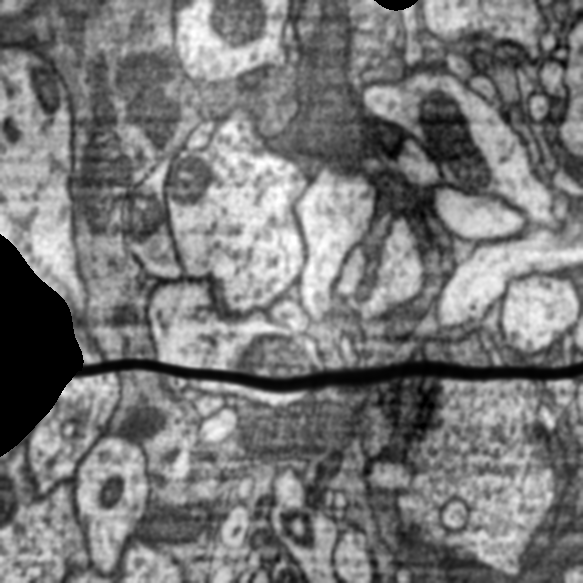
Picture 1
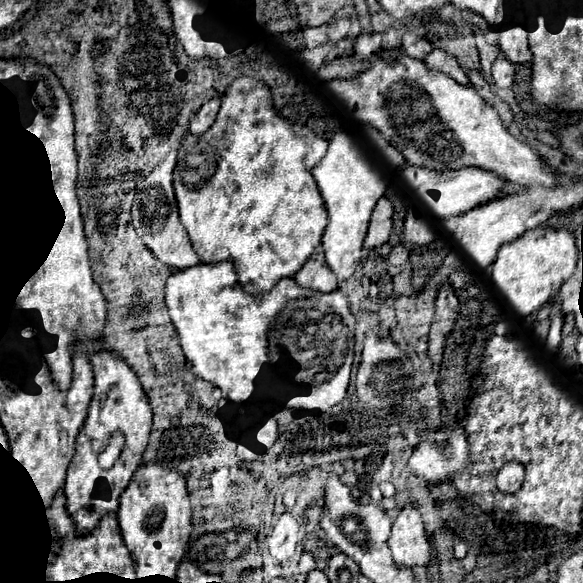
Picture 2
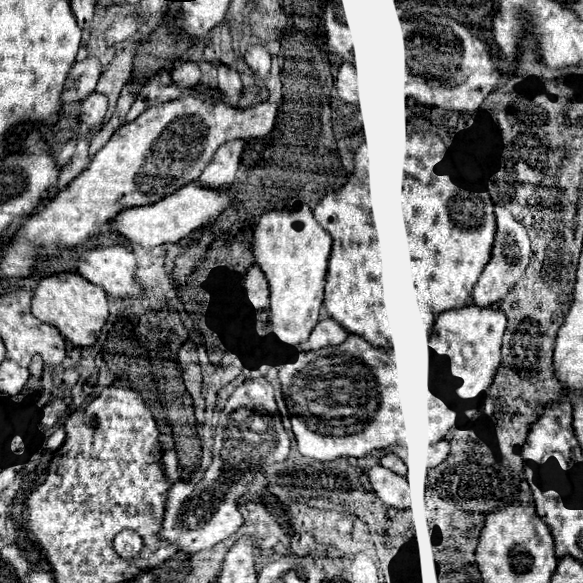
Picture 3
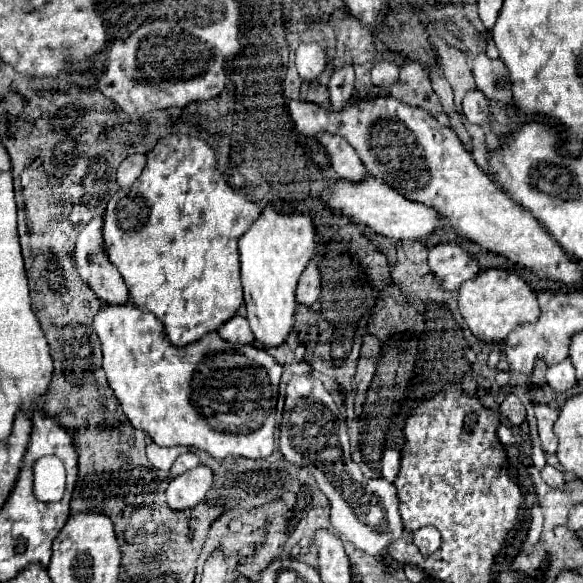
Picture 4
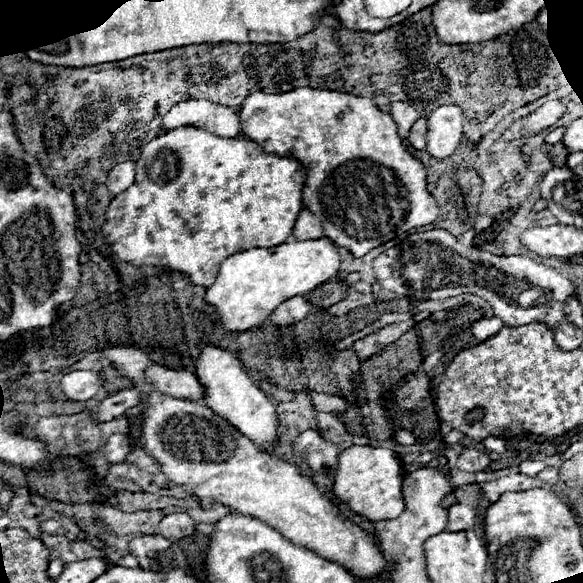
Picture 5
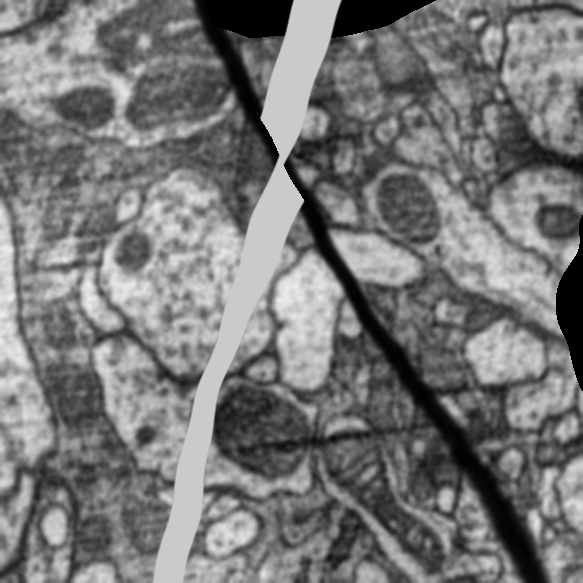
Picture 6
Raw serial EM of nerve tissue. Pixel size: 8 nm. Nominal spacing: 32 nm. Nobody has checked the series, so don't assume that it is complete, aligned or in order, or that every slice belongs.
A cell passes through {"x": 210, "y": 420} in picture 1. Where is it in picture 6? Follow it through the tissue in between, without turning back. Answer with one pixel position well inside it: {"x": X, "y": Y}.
{"x": 240, "y": 530}

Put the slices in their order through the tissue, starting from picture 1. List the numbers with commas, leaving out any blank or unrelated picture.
1, 2, 3, 4, 5, 6

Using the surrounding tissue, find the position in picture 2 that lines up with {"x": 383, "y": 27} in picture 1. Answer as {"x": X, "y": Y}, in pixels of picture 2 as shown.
{"x": 335, "y": 20}

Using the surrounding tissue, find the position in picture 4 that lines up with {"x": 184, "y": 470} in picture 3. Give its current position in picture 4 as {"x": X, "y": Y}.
{"x": 377, "y": 467}

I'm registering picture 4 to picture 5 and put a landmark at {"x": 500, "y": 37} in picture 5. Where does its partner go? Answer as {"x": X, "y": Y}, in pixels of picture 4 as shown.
{"x": 120, "y": 573}

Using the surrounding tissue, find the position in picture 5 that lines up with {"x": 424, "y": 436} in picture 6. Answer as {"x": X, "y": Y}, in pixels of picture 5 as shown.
{"x": 423, "y": 333}

